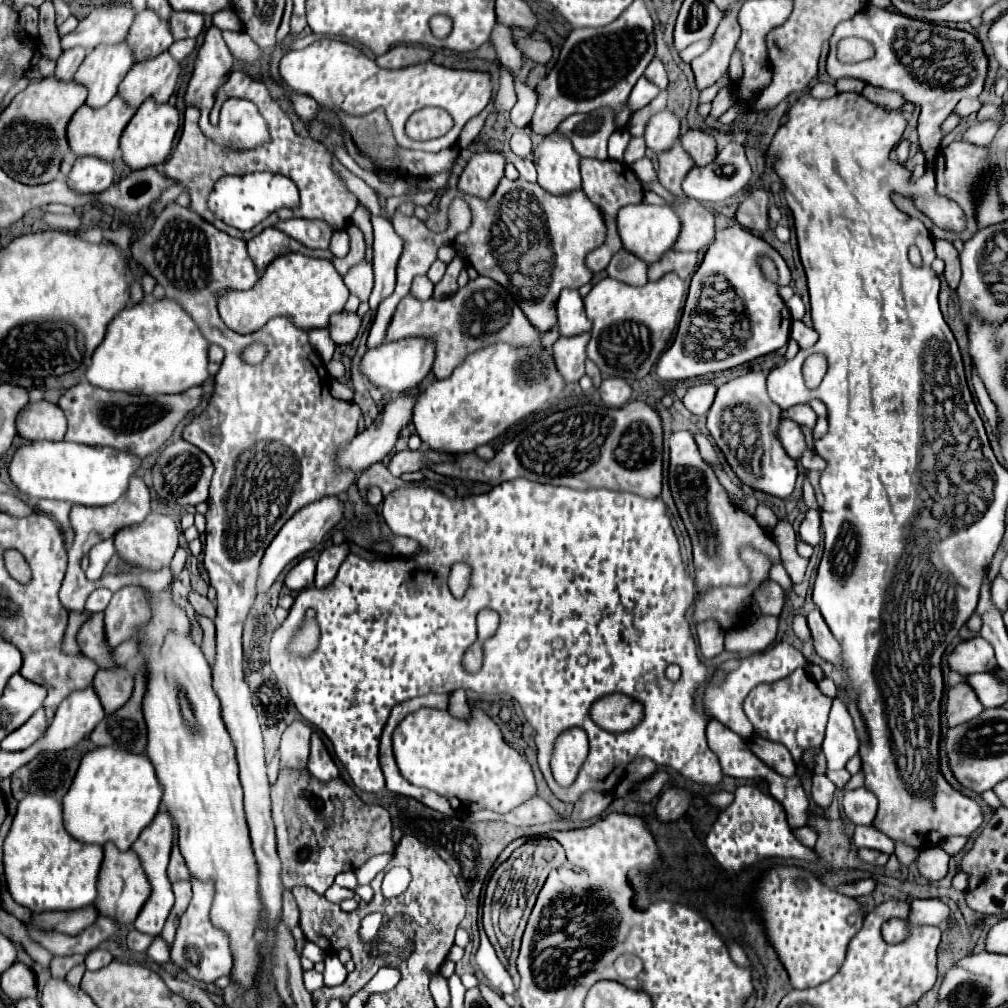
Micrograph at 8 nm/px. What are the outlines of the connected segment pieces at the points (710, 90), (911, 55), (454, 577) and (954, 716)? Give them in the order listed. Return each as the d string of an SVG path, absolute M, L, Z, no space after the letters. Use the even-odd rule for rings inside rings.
M725 74L717 84L713 84L713 86L705 88L703 92L701 92L701 96L699 96L699 104L705 104L705 102L713 102L713 98L717 96L717 92L725 86L729 82L729 74Z
M867 6L857 12L851 20L841 22L829 40L830 50L826 60L826 70L837 78L859 78L871 86L899 90L905 94L907 102L921 106L917 124L918 141L921 150L931 162L941 146L941 124L953 112L957 102L965 96L977 98L983 92L983 84L989 70L987 54L979 38L965 30L953 30L947 26L915 20L899 12L885 8ZM859 36L875 46L875 56L857 64L841 64L837 60L837 44L841 38Z
M453 564L449 574L449 586L467 586L467 584L469 584L469 566Z
M957 684L949 690L947 702L945 702L945 722L947 728L965 724L979 716L983 712L983 706L979 704L975 692L971 692L969 684Z

